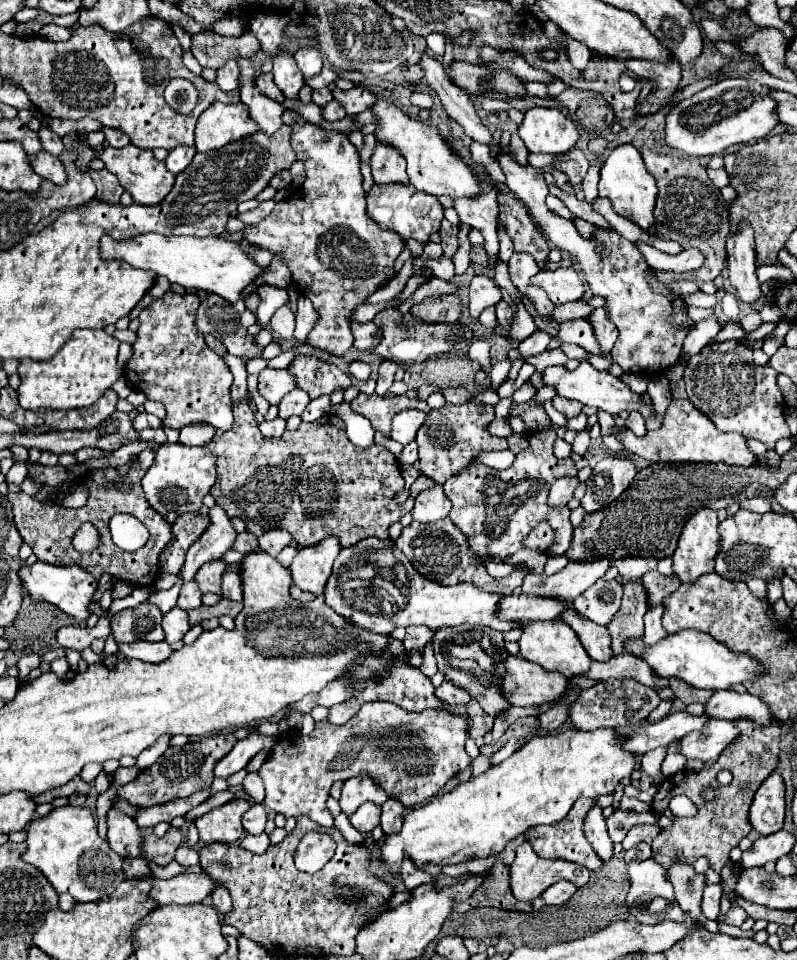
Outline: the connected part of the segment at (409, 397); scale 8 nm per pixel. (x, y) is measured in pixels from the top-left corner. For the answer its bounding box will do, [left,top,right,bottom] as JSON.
[352,389,430,433]

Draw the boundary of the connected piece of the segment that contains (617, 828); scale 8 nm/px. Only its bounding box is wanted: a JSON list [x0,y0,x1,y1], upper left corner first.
[608,809,656,843]

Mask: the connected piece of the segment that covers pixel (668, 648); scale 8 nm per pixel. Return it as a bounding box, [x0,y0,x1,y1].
[624,631,762,689]

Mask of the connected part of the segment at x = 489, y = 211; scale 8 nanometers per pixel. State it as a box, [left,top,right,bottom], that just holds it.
[454,188,499,257]

